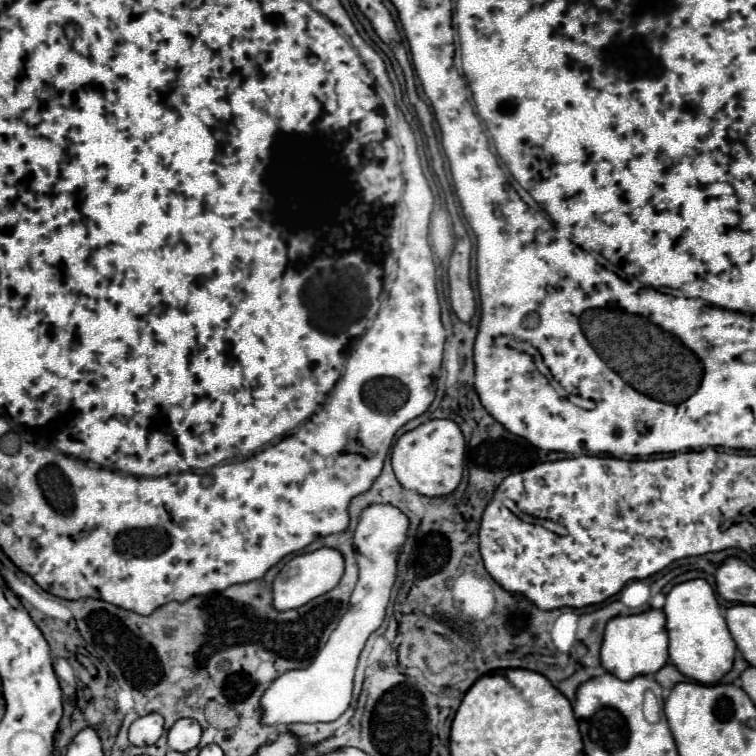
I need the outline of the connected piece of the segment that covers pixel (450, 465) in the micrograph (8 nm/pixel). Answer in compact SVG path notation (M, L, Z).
M432 419L420 427L404 433L392 449L392 467L404 489L426 497L440 497L452 493L462 479L466 441L460 427L448 419Z

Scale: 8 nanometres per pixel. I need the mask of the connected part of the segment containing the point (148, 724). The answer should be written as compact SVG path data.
M150 713L144 717L138 717L132 725L130 725L130 743L132 745L154 745L160 735L164 733L164 719L158 713Z

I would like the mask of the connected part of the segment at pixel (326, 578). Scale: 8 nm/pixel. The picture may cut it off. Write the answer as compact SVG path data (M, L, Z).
M322 547L312 553L296 555L292 561L288 561L280 569L280 573L276 575L276 579L272 583L272 607L276 611L298 609L302 605L306 605L308 601L334 589L338 585L342 573L344 573L344 557L340 557L340 553L336 553L336 549Z

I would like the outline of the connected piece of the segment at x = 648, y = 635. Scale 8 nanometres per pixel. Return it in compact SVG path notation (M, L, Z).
M650 609L638 615L620 615L606 625L602 643L602 667L622 681L630 681L638 675L650 675L660 671L668 663L668 633L664 629L664 613Z

